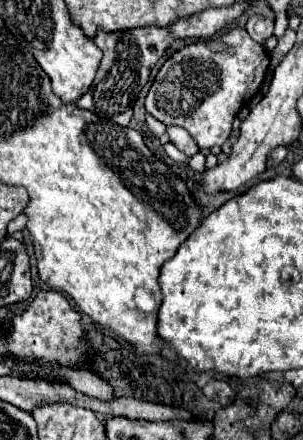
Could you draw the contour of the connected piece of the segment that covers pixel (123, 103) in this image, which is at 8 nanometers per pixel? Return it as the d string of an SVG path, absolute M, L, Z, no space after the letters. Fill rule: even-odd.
M134 28L128 32L104 32L100 30L94 38L94 44L104 52L102 64L98 68L98 74L92 82L92 86L86 90L86 94L76 102L82 110L96 112L98 116L104 116L112 120L114 124L128 126L132 118L134 102L148 82L152 66L164 56L164 52L176 42L176 38L170 34L170 28Z

